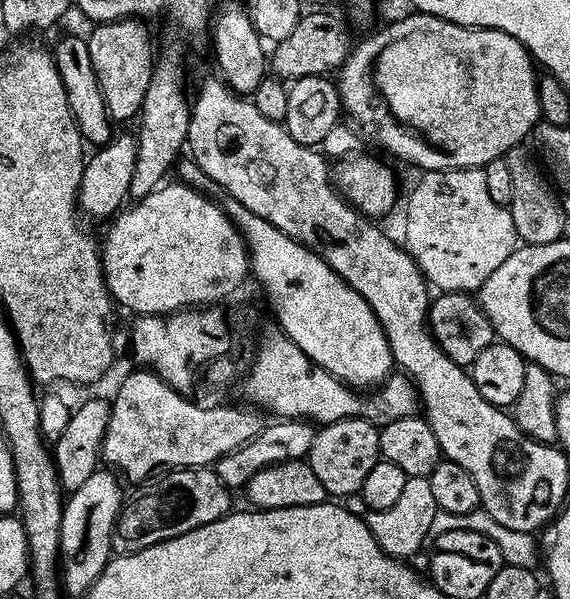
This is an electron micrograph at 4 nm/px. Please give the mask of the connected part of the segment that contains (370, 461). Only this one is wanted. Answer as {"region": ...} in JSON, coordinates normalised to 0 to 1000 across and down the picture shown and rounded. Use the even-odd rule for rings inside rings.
{"region":[[[600,699],[589,706],[561,711],[553,721],[553,735],[542,750],[537,771],[556,790],[556,803],[570,810],[575,828],[623,826],[635,821],[647,783],[663,773],[665,713],[644,699]]]}

